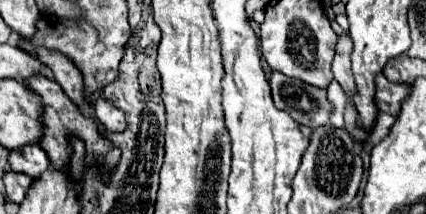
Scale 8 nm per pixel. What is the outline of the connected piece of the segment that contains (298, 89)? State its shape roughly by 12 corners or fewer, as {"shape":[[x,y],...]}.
{"shape":[[274,71],[274,105],[312,129],[328,123],[326,89]]}

